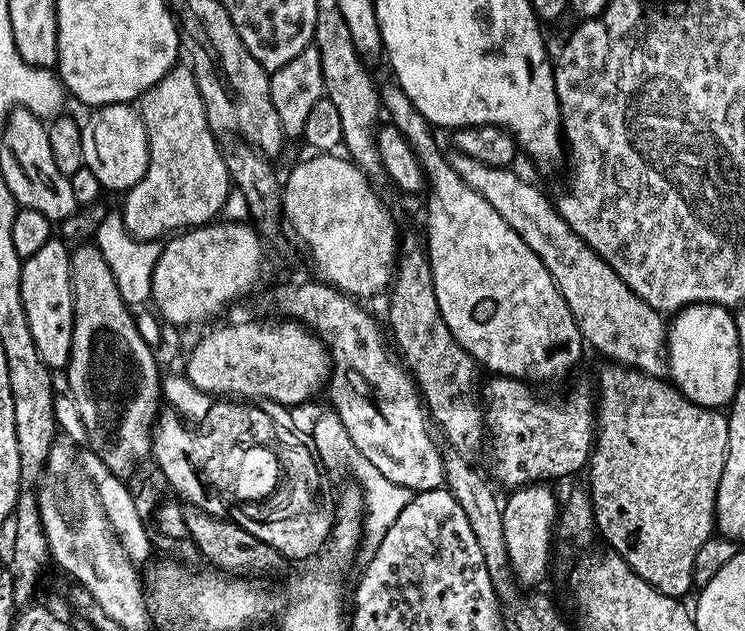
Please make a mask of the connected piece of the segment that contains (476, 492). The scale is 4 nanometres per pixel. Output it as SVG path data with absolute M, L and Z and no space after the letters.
M445 447L444 454L444 484L453 498L462 506L470 521L470 530L474 530L474 538L478 538L478 546L482 550L482 558L486 558L486 570L490 570L490 582L494 586L497 597L507 602L516 596L518 584L512 572L510 557L506 552L506 541L502 530L501 501L496 501L496 492L471 468L469 461L454 449Z

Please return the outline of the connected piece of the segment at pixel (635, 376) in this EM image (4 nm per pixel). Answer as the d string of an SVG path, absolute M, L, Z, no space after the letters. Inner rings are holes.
M604 366L600 372L600 396L598 392L599 404L596 408L596 439L592 446L592 455L586 465L588 476L588 483L586 488L591 493L592 506L593 506L593 518L595 520L595 531L601 532L604 535L604 540L608 543L607 547L616 555L622 557L630 566L630 570L634 570L634 574L638 574L638 578L642 578L650 586L654 586L654 590L658 590L662 594L667 596L674 596L677 598L684 598L684 595L688 591L693 591L694 585L692 581L692 567L694 566L695 558L698 555L698 550L702 549L702 546L708 539L714 536L714 525L716 523L716 495L718 494L718 482L722 482L722 470L724 469L724 463L726 462L726 446L728 445L728 418L723 411L714 408L703 408L701 404L696 404L693 400L688 400L684 395L680 393L680 389L673 386L671 383L667 384L667 379L659 376L648 376L645 372L639 372L636 368L625 368L623 366Z

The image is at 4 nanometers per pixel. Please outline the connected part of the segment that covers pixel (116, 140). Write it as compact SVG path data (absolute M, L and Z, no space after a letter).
M131 103L101 104L83 121L82 154L84 167L98 178L101 189L124 194L146 174L148 164L148 135L139 111Z

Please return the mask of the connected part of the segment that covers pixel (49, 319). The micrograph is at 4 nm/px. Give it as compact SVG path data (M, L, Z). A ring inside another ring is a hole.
M51 238L40 250L24 258L20 266L20 285L22 306L26 310L26 322L30 322L34 346L38 346L38 358L42 358L44 365L53 370L67 369L74 330L69 245L60 238Z

